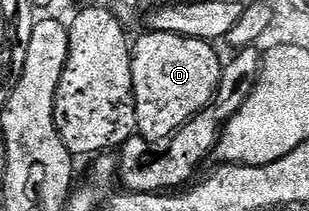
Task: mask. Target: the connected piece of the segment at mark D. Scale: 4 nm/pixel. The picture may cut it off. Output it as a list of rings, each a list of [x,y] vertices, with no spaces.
[[[149,30],[131,44],[136,129],[149,141],[167,141],[216,98],[222,58],[213,44],[194,37]]]

